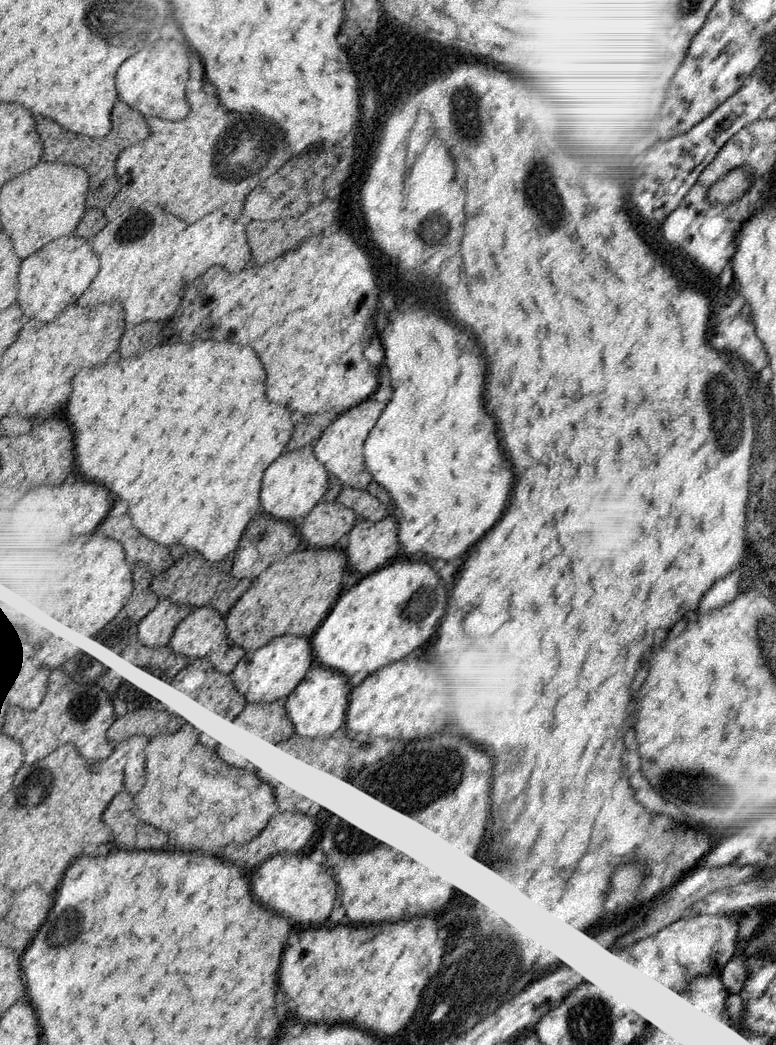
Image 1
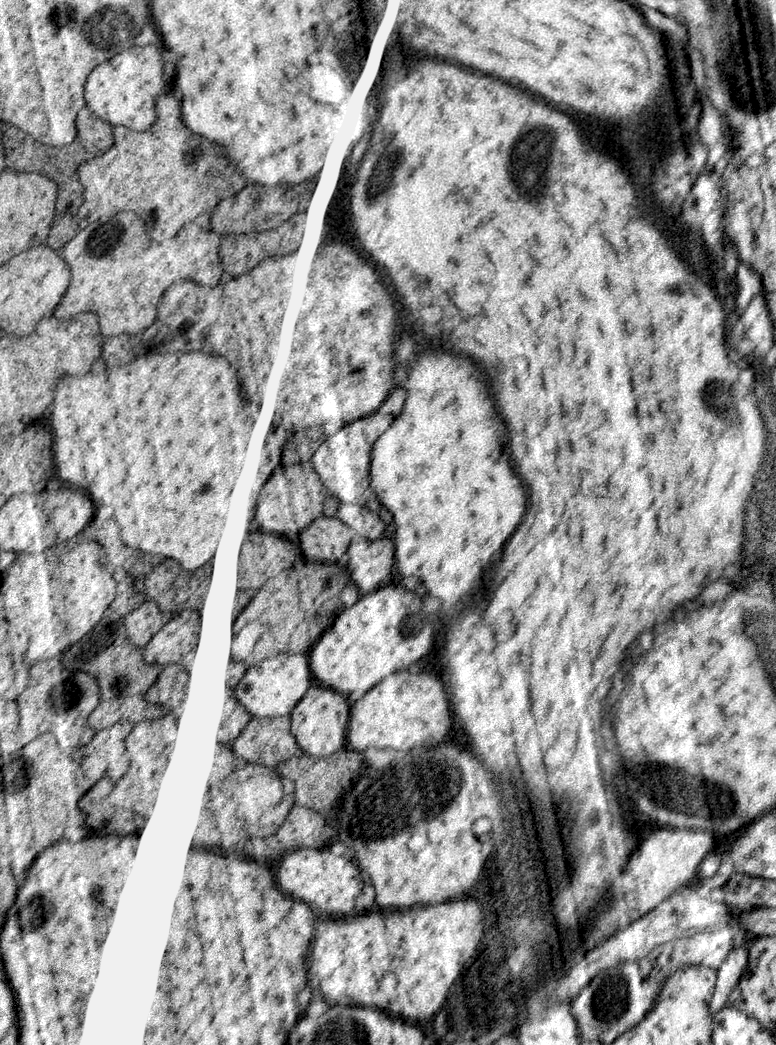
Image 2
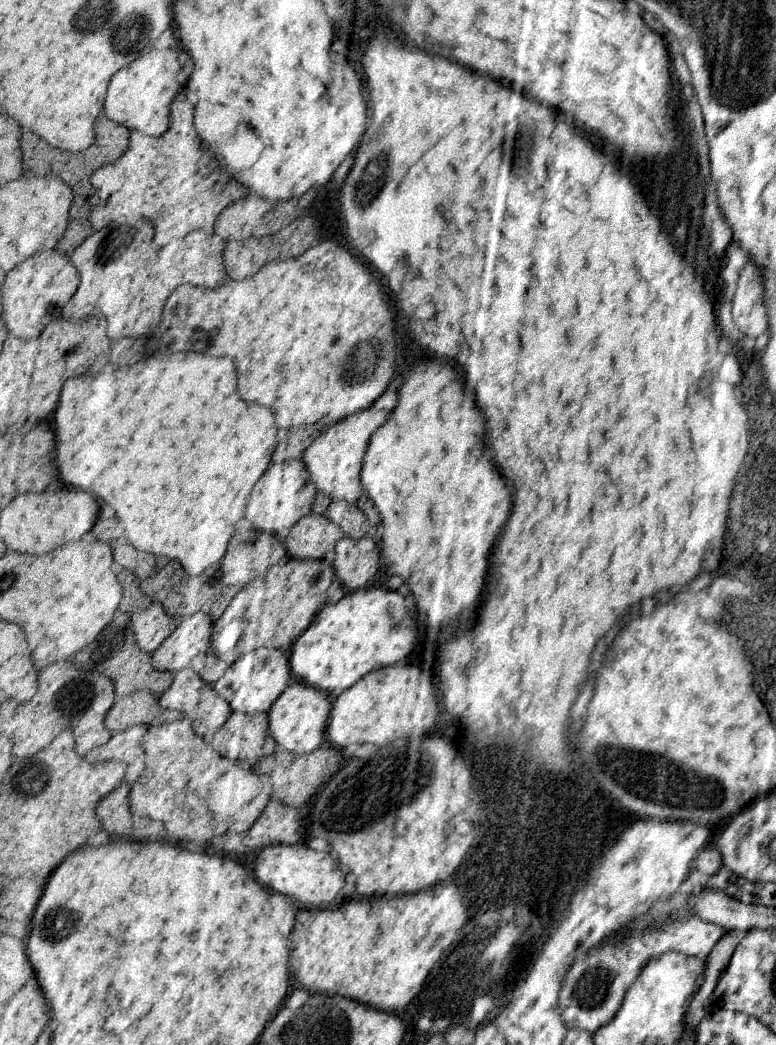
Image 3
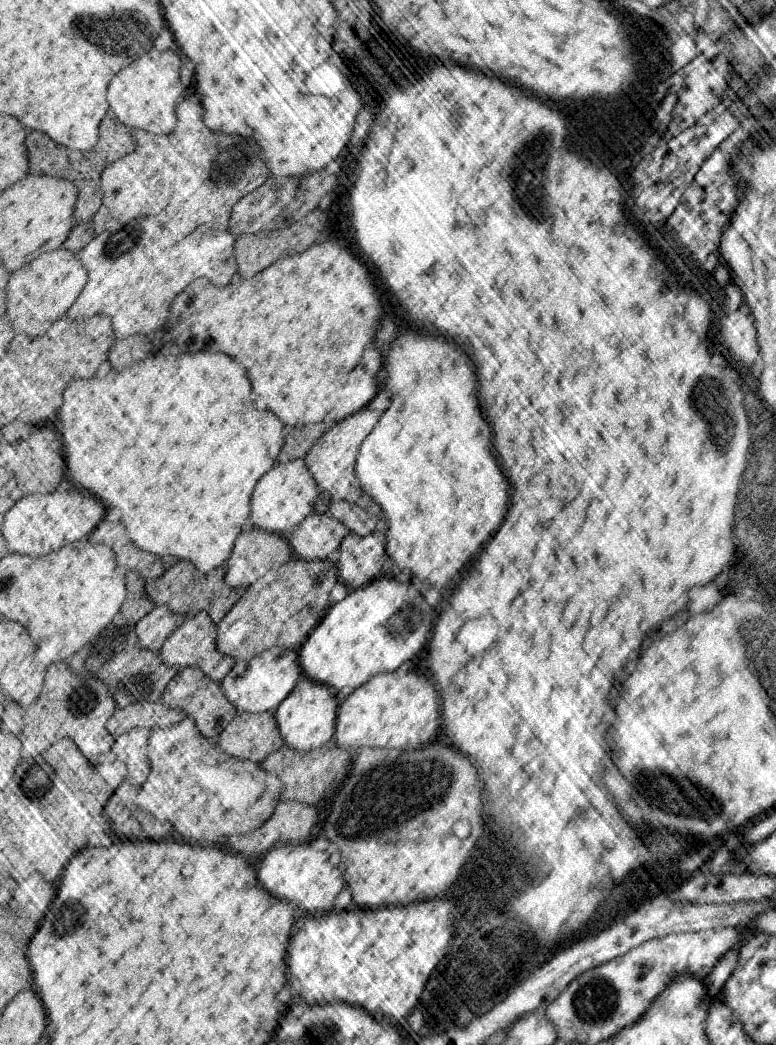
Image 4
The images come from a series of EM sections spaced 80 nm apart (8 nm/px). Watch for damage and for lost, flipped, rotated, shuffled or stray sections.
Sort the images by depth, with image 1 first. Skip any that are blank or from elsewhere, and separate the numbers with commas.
1, 4, 2, 3

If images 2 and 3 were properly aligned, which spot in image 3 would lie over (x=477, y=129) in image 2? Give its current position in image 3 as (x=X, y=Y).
(x=472, y=128)

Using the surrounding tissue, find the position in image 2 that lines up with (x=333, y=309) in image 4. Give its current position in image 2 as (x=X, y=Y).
(x=340, y=311)

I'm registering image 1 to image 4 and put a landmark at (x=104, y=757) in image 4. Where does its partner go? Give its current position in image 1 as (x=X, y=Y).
(x=100, y=763)

